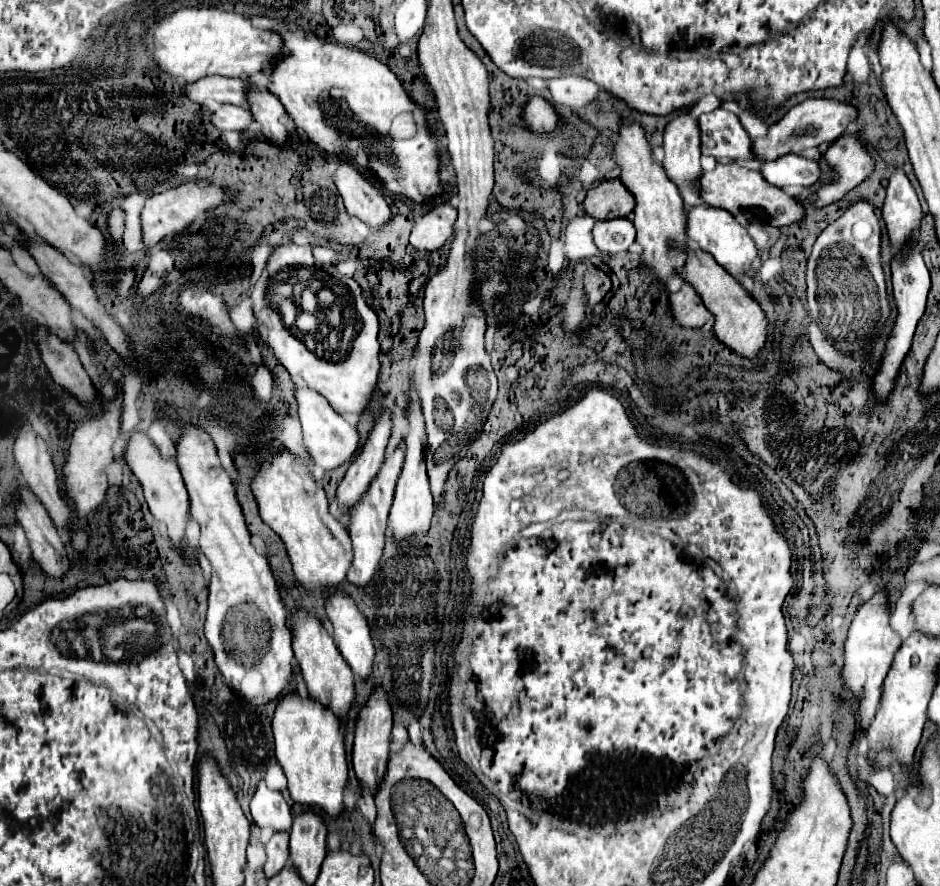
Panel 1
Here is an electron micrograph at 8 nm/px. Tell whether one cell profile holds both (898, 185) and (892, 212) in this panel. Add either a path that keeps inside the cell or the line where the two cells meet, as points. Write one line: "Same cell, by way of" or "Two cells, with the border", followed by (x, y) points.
Same cell, by way of (890, 198)

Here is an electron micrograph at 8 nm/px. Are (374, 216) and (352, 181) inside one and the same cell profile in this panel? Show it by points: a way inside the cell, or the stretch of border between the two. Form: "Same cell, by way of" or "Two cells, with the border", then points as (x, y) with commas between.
Same cell, by way of (361, 199)

